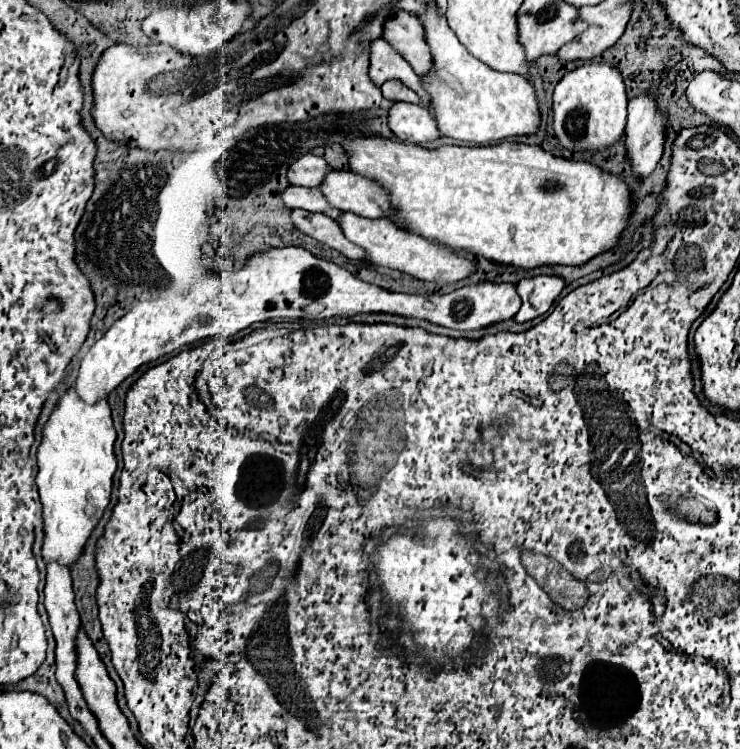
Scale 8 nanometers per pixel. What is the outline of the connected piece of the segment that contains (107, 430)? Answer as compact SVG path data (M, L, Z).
M76 386L68 388L64 396L54 406L48 422L42 428L42 442L38 446L38 474L36 484L40 492L40 502L44 506L44 562L60 562L60 564L72 564L80 554L88 540L88 534L98 524L98 518L102 518L104 508L110 502L112 492L112 476L116 472L116 456L114 456L114 440L116 430L112 426L112 412L108 400L98 400L96 404L88 404L80 400L76 394Z

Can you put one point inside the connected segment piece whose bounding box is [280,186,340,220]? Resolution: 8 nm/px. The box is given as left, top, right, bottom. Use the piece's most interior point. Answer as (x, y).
(311, 199)

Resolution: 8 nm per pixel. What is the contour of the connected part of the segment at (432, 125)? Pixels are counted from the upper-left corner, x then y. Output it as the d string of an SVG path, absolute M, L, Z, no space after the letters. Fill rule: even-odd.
M404 102L392 104L388 124L400 140L412 144L424 144L440 136L436 120L422 104L404 104Z

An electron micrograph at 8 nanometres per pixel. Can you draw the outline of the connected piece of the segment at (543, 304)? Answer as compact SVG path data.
M542 274L542 276L520 280L518 294L522 298L522 306L516 314L516 322L528 322L544 314L564 288L566 288L566 280L560 276Z

